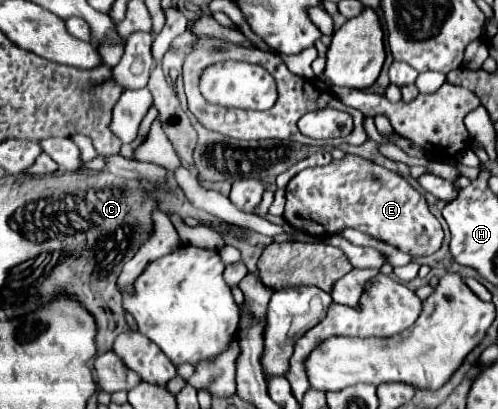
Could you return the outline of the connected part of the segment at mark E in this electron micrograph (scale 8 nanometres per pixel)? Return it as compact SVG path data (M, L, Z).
M346 154L342 160L334 160L328 166L320 168L306 168L300 174L296 174L288 186L286 186L286 210L284 220L304 230L310 236L332 236L342 232L344 228L356 228L368 236L374 236L390 246L396 246L398 250L410 254L410 256L426 256L440 248L444 232L440 222L432 216L428 210L426 200L422 194L418 194L402 176L366 160L360 156Z

